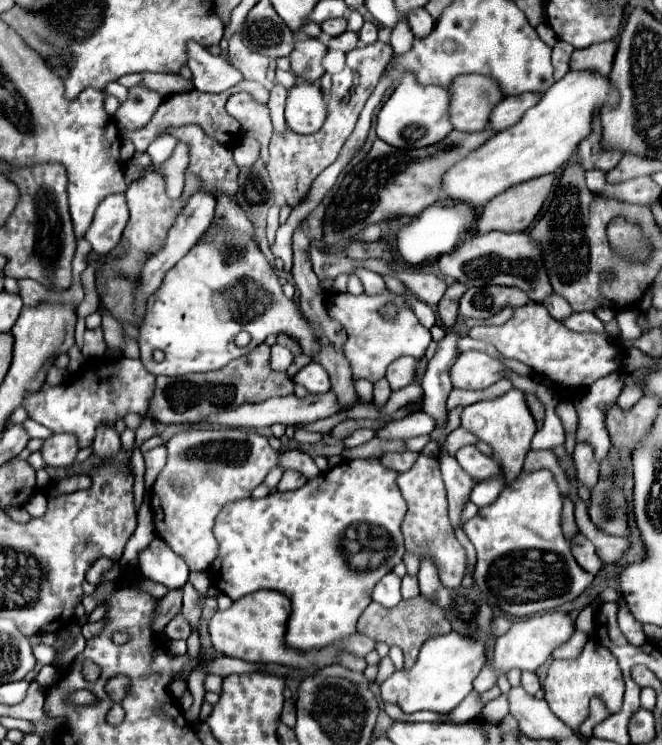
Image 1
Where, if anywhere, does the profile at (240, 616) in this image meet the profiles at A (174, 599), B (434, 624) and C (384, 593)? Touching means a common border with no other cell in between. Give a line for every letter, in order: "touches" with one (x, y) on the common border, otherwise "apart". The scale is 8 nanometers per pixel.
A: apart
B: touches (367, 636)
C: apart

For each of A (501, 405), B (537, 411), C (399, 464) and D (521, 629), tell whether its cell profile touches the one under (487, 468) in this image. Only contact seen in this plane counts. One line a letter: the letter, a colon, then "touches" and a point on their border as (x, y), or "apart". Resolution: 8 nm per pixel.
A: touches (498, 464)
B: apart
C: apart
D: apart

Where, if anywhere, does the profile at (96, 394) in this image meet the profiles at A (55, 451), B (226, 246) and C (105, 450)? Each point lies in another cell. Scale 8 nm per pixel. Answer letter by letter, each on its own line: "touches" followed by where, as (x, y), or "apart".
A: touches (70, 433)
B: touches (146, 368)
C: touches (96, 430)

